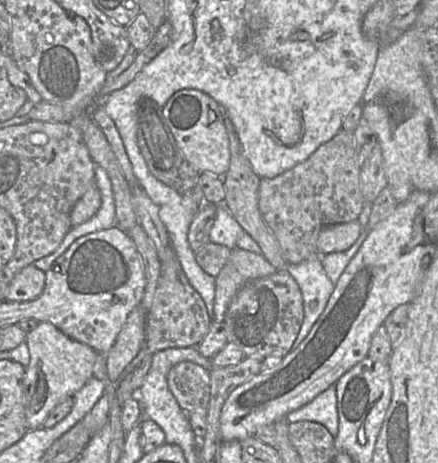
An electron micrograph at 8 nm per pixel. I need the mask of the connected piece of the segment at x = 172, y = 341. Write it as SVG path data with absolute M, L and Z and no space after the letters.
M170 240L165 251L166 259L160 261L160 275L156 291L152 306L147 312L145 348L148 350L148 353L151 354L167 348L197 347L208 333L212 322L202 297L189 283L179 260L170 245Z

